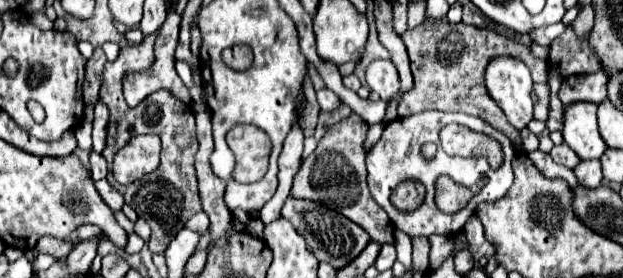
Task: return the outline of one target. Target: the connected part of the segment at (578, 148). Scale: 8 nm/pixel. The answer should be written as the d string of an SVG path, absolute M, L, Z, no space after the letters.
M575 103L565 107L563 139L581 159L599 159L607 145L597 129L597 105Z

